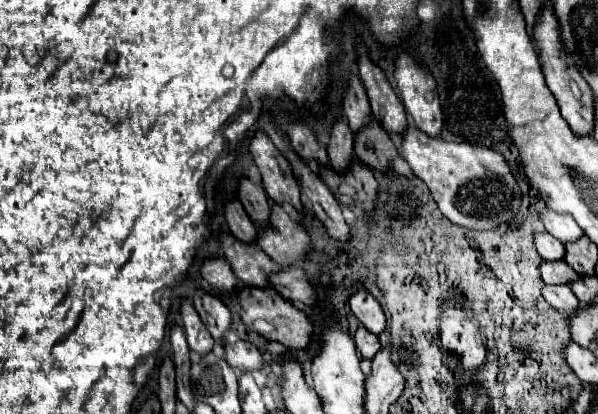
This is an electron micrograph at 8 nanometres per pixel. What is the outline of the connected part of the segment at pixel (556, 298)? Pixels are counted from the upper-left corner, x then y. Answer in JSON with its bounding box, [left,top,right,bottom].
[544,286,580,316]

